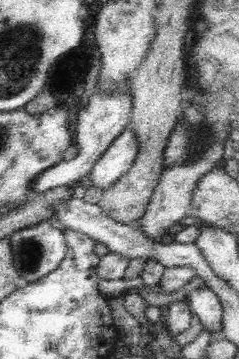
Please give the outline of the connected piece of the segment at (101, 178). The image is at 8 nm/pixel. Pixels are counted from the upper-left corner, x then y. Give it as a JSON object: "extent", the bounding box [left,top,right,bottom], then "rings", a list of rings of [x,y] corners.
{"extent":[90,125,139,190],"rings":[[[128,125],[119,135],[102,158],[93,165],[90,173],[91,186],[101,190],[110,187],[135,163],[139,142],[134,128]]]}

